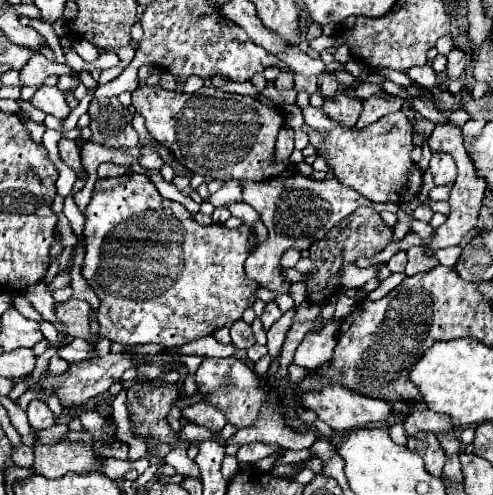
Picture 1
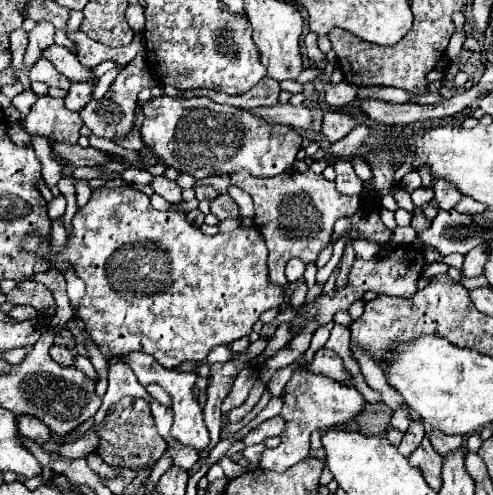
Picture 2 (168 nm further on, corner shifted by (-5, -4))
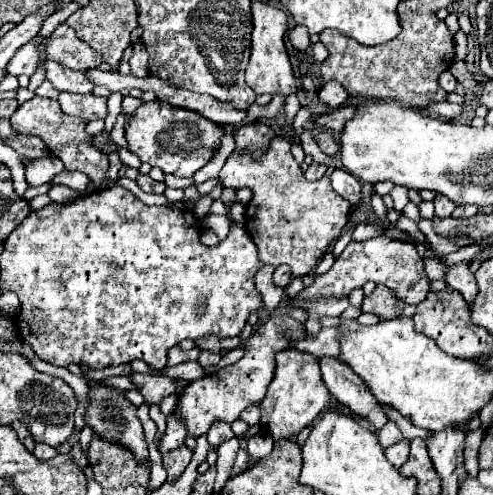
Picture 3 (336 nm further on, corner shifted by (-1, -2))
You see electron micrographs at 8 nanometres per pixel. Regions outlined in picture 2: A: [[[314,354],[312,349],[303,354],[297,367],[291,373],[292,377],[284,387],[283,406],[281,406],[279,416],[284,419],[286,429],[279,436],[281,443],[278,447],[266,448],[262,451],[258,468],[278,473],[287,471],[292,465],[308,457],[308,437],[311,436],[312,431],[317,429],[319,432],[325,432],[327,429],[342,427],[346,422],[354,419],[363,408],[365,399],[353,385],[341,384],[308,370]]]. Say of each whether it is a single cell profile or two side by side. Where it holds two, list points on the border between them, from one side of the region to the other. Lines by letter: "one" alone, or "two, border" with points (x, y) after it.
A: one

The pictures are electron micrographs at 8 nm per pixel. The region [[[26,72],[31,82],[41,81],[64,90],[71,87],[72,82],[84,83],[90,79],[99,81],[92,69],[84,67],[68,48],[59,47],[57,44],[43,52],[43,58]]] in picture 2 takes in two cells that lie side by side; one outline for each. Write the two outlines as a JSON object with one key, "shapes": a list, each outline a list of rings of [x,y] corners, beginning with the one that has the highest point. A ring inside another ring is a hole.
{"shapes":[[[[57,44],[52,45],[52,48],[43,52],[43,58],[51,61],[56,70],[71,82],[84,83],[90,81],[90,79],[94,79],[96,82],[99,81],[99,77],[96,74],[94,75],[94,71],[84,67],[68,48],[59,47]]],[[[46,58],[38,60],[38,62],[32,66],[32,69],[26,72],[31,82],[41,81],[48,86],[58,87],[64,90],[72,86],[72,82],[58,72],[55,65]]]]}

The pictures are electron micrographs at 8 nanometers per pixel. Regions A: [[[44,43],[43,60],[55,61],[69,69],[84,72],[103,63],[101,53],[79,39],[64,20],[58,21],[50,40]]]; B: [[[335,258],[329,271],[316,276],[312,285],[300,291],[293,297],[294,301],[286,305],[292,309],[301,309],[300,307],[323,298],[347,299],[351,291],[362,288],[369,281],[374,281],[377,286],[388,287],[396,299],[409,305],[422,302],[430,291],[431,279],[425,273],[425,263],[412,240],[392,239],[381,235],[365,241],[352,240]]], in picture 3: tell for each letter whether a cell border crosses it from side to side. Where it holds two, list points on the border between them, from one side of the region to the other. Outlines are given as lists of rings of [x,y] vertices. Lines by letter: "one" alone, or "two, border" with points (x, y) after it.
A: one
B: one

